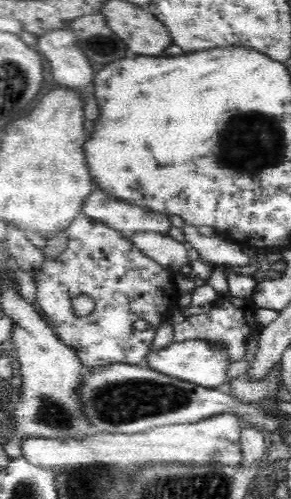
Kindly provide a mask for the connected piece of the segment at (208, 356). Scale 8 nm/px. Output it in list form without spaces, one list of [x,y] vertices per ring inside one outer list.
[[[189,340],[184,342],[173,341],[168,346],[151,352],[146,356],[147,366],[160,373],[160,375],[171,376],[174,379],[185,380],[191,384],[200,385],[203,388],[216,388],[228,381],[227,367],[229,367],[226,353],[220,351],[214,345],[208,345],[203,340]]]

